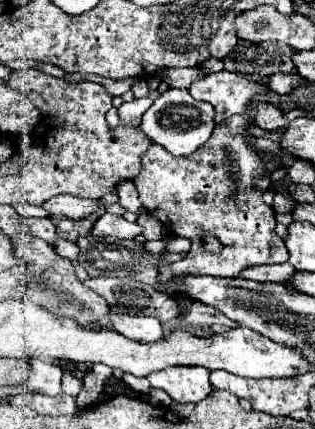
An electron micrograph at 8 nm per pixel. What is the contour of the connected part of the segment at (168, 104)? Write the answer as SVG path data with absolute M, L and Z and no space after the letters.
M167 89L153 101L141 121L141 131L149 137L149 141L161 145L173 155L191 155L211 137L213 129L213 105L193 99L185 89Z

